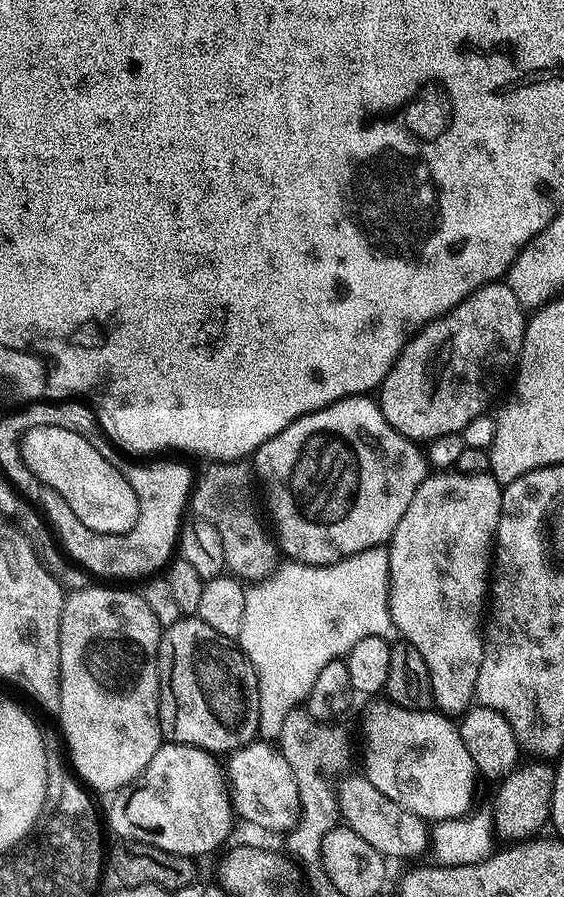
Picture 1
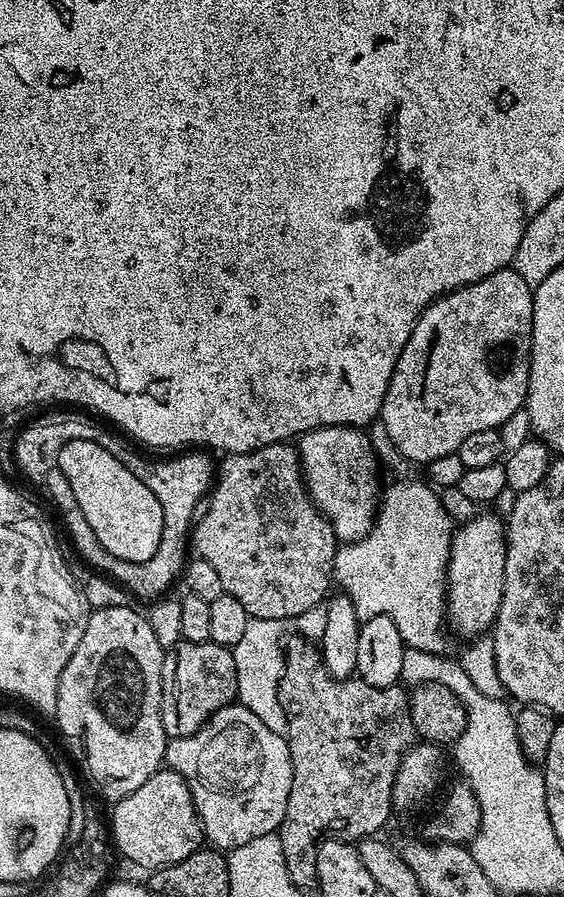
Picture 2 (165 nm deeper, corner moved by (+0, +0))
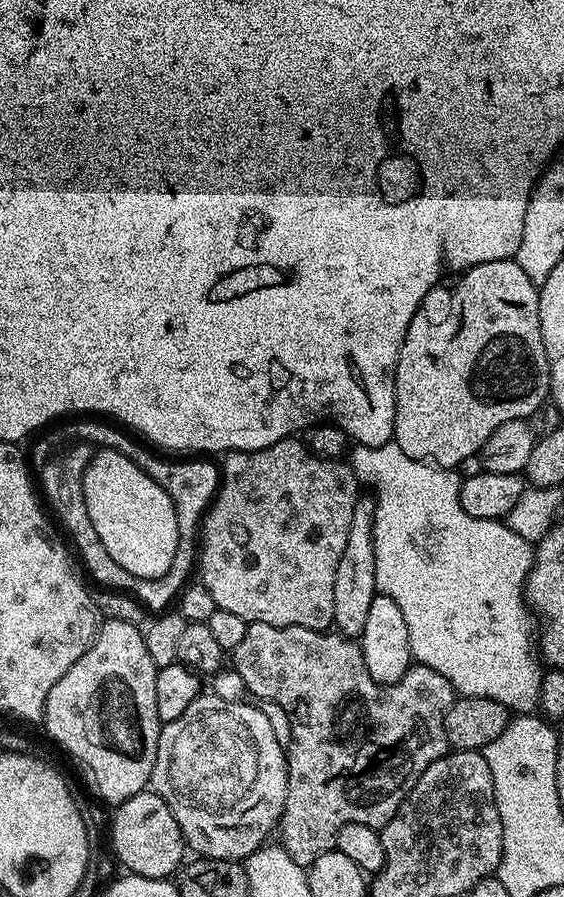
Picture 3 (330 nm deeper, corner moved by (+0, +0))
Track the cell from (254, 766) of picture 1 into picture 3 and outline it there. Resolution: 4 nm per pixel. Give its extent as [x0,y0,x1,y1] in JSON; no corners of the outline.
[150,694,288,862]

